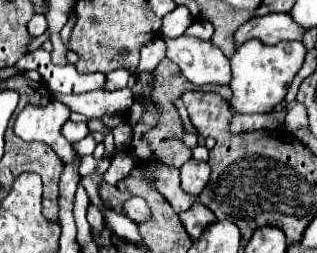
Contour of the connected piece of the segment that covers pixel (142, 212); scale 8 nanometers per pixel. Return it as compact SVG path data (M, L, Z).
M134 197L134 199L128 199L128 201L126 201L124 213L126 213L134 223L140 223L140 221L146 221L146 219L148 219L150 209L148 209L148 205L146 205L146 201L144 201L142 197Z

